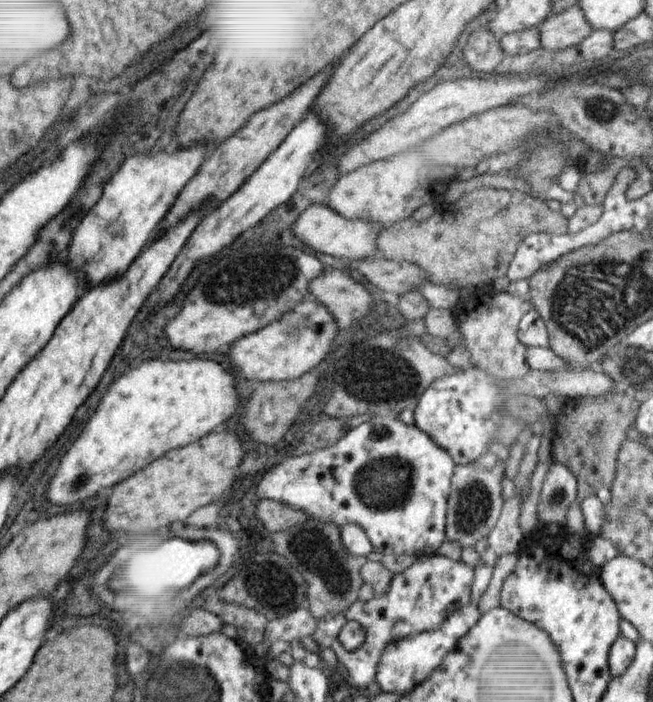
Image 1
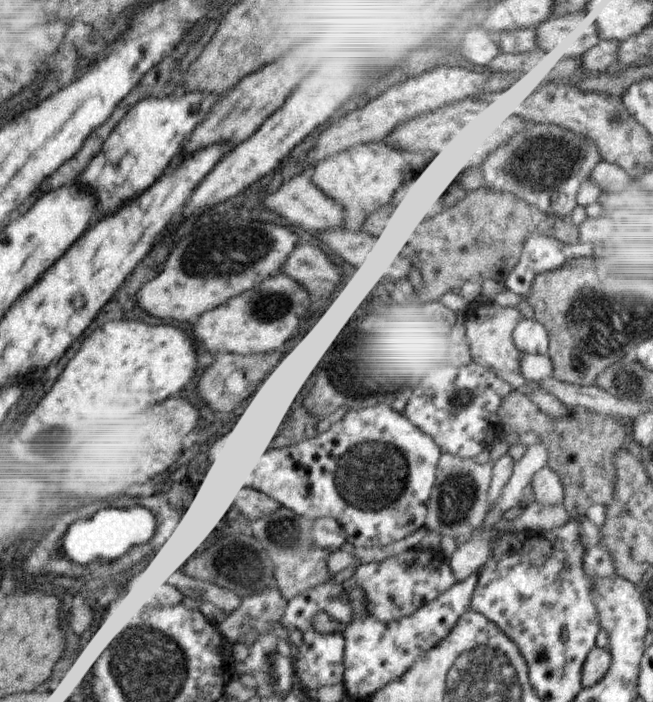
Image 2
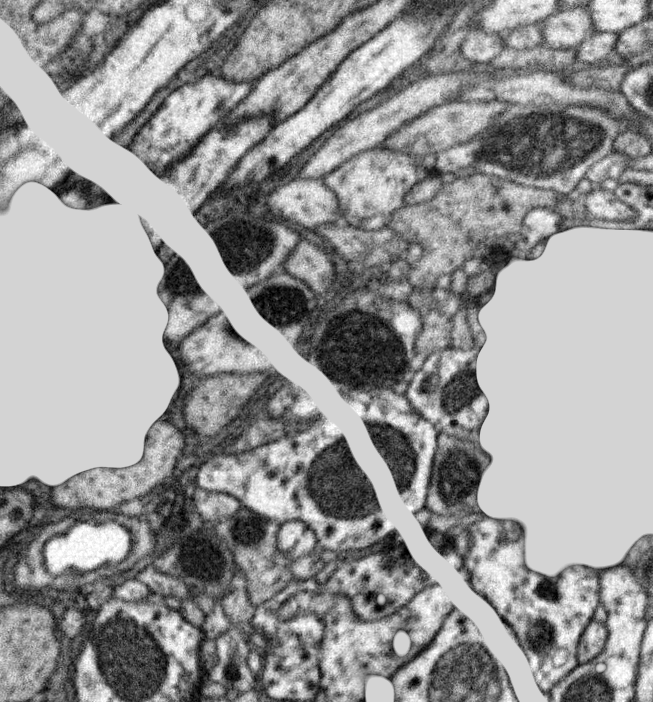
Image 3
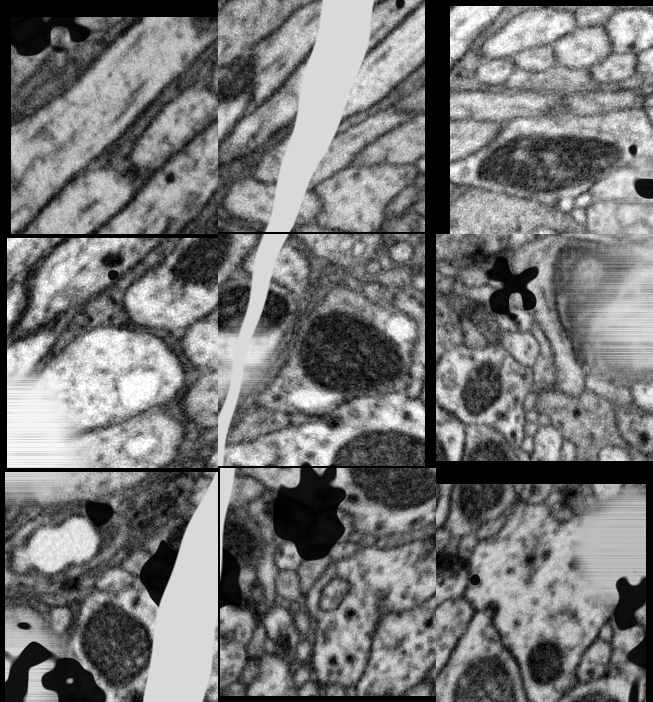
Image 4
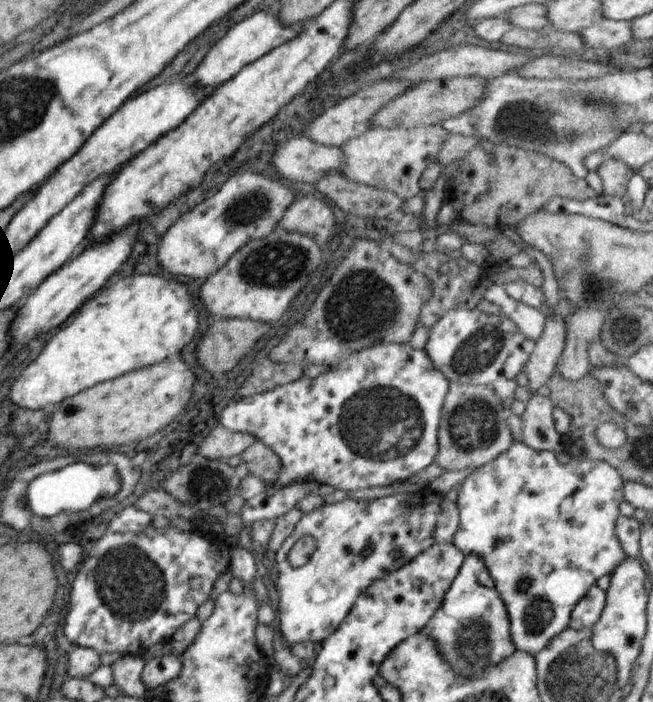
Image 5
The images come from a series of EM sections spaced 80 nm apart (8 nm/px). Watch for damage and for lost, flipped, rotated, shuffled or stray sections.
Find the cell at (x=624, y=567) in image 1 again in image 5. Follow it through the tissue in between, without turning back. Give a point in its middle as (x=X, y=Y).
(x=580, y=676)

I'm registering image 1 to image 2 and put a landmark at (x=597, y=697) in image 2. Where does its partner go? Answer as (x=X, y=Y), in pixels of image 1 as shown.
(x=626, y=678)

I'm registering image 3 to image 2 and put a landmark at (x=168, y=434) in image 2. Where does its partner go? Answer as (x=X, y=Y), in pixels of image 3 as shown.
(x=166, y=454)

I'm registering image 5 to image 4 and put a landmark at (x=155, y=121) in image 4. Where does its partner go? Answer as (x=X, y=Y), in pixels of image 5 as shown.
(x=204, y=54)

